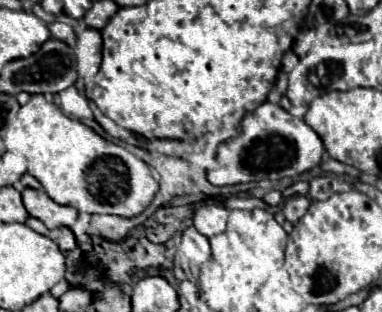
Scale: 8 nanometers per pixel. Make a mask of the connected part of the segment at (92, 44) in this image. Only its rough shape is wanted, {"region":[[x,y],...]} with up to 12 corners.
{"region":[[86,28],[76,40],[80,78],[96,76],[102,62],[102,38]]}

